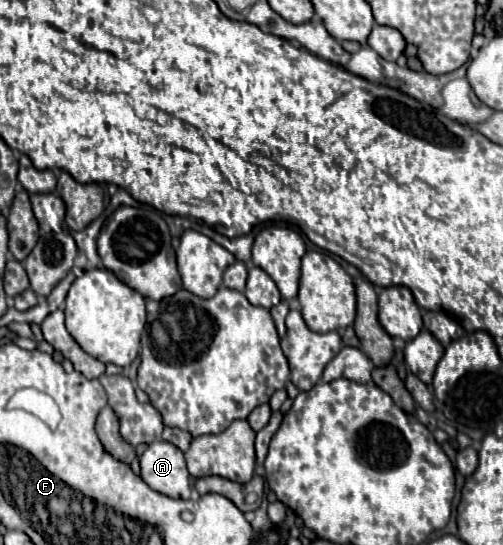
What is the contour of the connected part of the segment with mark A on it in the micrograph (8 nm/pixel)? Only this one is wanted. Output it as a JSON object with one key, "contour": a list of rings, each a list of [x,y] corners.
{"contour":[[[163,440],[151,442],[139,460],[141,478],[153,490],[169,498],[191,498],[191,476],[177,446]]]}

